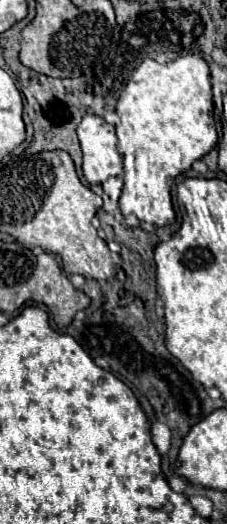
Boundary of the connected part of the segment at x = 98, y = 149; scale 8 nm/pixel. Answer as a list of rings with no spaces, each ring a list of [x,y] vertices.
[[[85,115],[77,127],[77,135],[83,149],[83,173],[91,185],[121,173],[125,179],[125,167],[117,151],[113,125],[109,125],[103,117]]]

